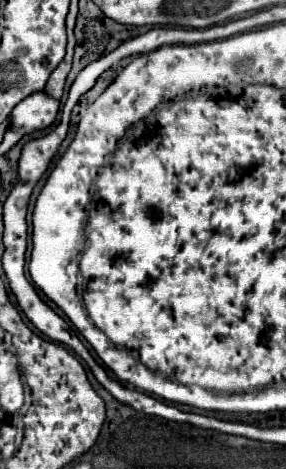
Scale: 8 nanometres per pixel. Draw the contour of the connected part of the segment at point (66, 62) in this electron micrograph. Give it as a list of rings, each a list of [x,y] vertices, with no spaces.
[[[65,57],[65,59],[57,65],[57,69],[51,73],[51,77],[49,77],[49,81],[47,81],[47,87],[45,87],[45,91],[47,91],[51,97],[61,99],[63,85],[65,85],[65,77],[67,77],[69,69],[71,69],[71,57]]]

